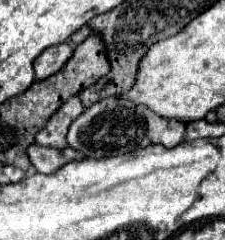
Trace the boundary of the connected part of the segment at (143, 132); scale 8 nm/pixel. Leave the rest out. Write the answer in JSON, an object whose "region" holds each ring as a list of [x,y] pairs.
{"region":[[[107,97],[85,109],[77,121],[71,125],[67,143],[69,147],[81,151],[85,157],[107,157],[143,149],[151,143],[161,143],[165,147],[175,147],[185,139],[185,123],[157,117],[143,105],[135,105],[125,99]]]}

